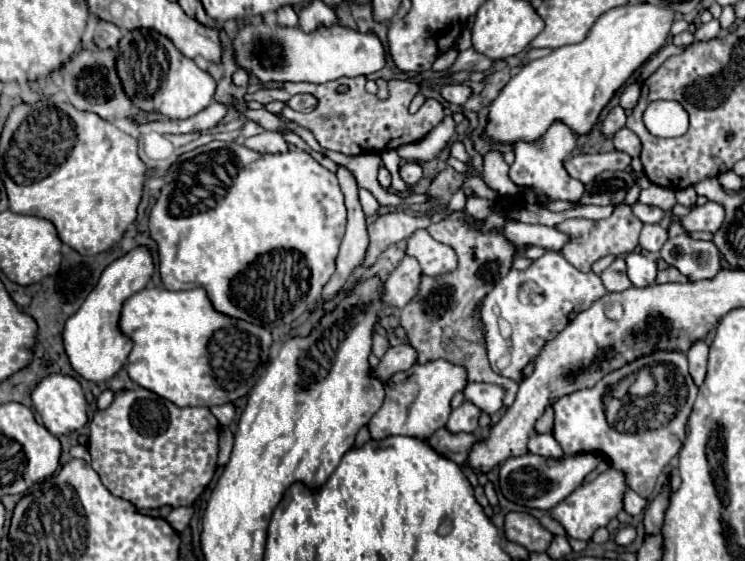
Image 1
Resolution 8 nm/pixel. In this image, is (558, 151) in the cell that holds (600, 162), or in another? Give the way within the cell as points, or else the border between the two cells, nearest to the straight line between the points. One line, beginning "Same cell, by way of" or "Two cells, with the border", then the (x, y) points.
Two cells, with the border (574, 153), (570, 155), (570, 158), (567, 158), (567, 160), (565, 160), (565, 168), (566, 171), (569, 172), (569, 174), (573, 178), (582, 181)

